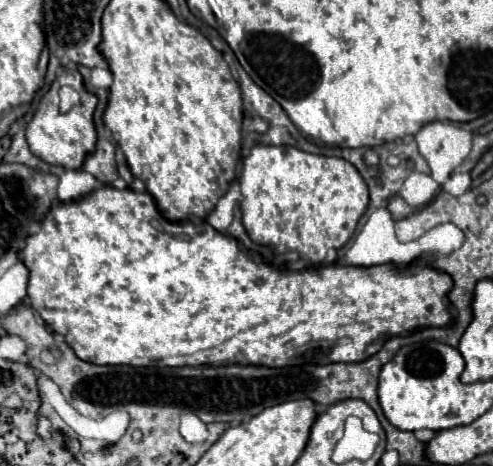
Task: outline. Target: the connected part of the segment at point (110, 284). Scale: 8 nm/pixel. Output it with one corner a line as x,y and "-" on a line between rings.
102,185
100,189
76,199
76,201
68,201
68,203
58,203
54,207
50,207
48,215
44,217
42,225
40,225
40,233
36,235
30,235
26,239
26,247
20,251
20,259
22,263
28,267
30,271
30,281
28,281
28,299
30,299
30,305
32,309
46,321
46,325
62,335
66,339
66,343
74,349
74,353
88,361
88,363
96,363
96,365
134,365
134,367
150,367
150,365
160,365
160,367
184,367
184,365
190,365
190,367
202,367
202,365
230,365
230,363
238,363
238,365
266,365
266,367
290,367
290,365
304,365
304,363
320,363
320,365
326,365
326,363
356,363
356,361
364,361
368,359
370,355
374,355
376,351
380,351
380,347
384,345
386,339
394,337
394,335
402,335
402,333
408,333
408,331
414,331
414,329
422,329
422,327
444,327
450,319
452,319
452,309
450,309
450,303
446,299
446,293
452,289
452,279
446,275
446,273
440,273
428,265
412,265
410,273
408,269
404,271
398,271
394,265
376,265
376,267
338,267
338,265
332,265
332,267
322,267
322,269
308,269
306,273
298,273
298,271
278,271
270,265
256,265
248,255
244,255
238,247
238,241
228,237
228,235
222,235
218,231
214,231
206,221
182,221
182,223
170,223
166,221
156,205
154,205
154,199
150,197
150,193
136,193
136,191
130,191
130,189
116,189
116,187
110,187
110,185

